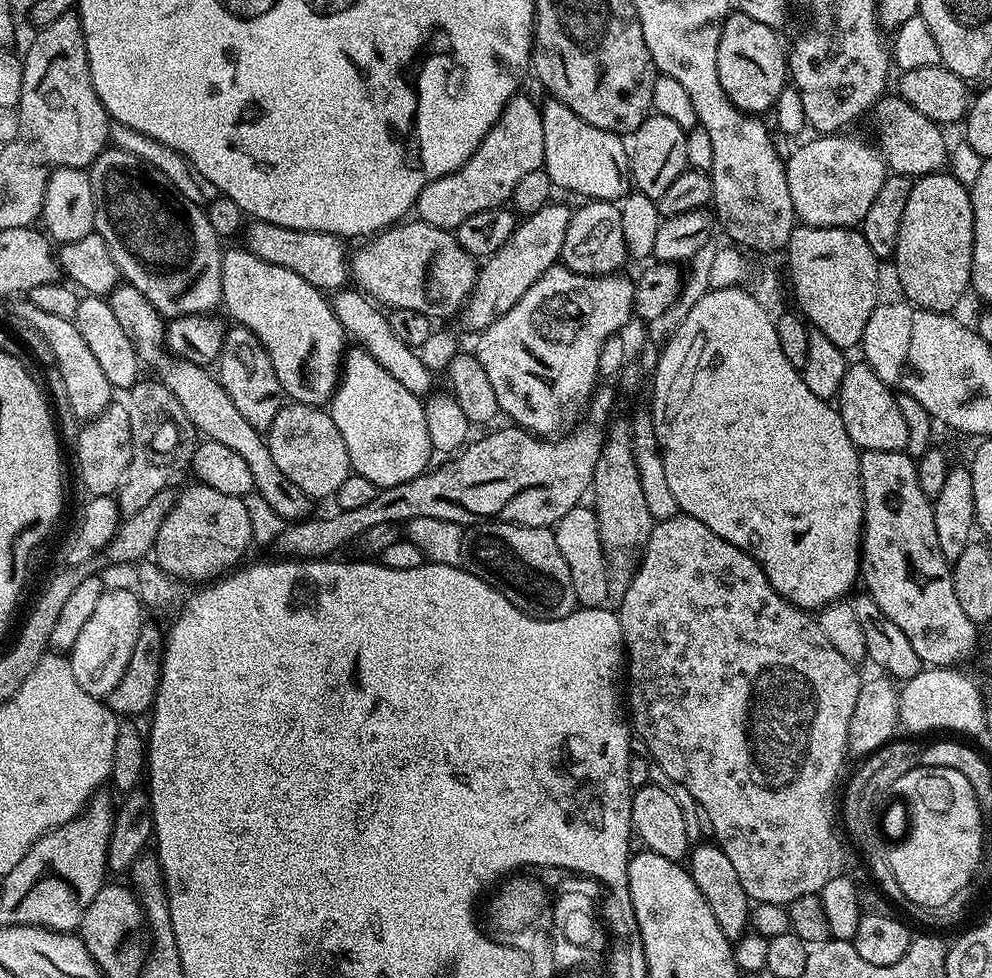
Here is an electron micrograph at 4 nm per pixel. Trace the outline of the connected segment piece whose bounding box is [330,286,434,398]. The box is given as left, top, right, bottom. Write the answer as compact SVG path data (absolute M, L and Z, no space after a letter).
M348 286L337 291L331 297L330 303L345 333L351 339L353 336L356 339L353 341L365 352L369 352L382 366L382 370L387 370L393 378L398 378L398 382L402 382L402 386L406 386L406 390L410 390L418 397L427 397L433 391L434 374L430 370L426 370L426 366L422 366L419 351L406 346L406 342L402 342L402 338L398 338L394 334L394 330L390 330L387 315L369 297L355 287Z

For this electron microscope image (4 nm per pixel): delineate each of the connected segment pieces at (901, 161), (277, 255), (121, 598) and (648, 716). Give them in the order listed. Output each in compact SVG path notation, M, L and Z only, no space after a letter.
M885 94L876 101L876 136L884 163L895 175L919 178L945 167L950 151L949 141L944 141L945 129L941 125L910 107L896 94Z
M265 220L249 223L246 247L262 262L274 262L274 266L286 266L310 282L310 286L321 290L340 290L350 280L350 252L344 249L345 241L329 232L311 232L310 230L290 230L286 226L274 226Z
M109 587L105 590L102 598L98 598L98 606L94 606L94 614L90 614L86 626L82 626L78 642L74 642L70 653L78 686L82 686L86 694L97 698L107 698L110 690L114 690L114 686L122 682L130 654L134 654L134 642L138 642L140 627L146 623L141 597L129 588Z
M677 514L666 518L665 520L653 523L652 533L646 542L643 553L640 557L640 564L636 568L634 578L630 582L630 586L626 590L626 594L618 601L618 615L620 625L622 626L622 634L624 635L624 651L626 653L626 708L630 713L630 724L640 735L640 740L645 744L647 755L650 757L651 763L656 764L673 780L676 784L681 784L698 803L704 807L704 812L708 815L708 824L712 827L715 843L719 844L721 850L726 854L726 858L730 858L730 863L734 866L734 871L738 874L738 879L742 881L742 890L746 890L749 901L756 904L783 904L785 906L792 904L794 898L802 898L802 894L819 894L826 886L826 882L834 874L832 868L836 864L836 836L832 833L832 816L828 813L828 799L832 796L832 791L836 788L836 779L840 776L840 771L844 768L844 756L849 755L848 751L848 735L850 734L850 718L854 718L854 706L858 706L858 690L862 683L862 676L856 673L857 665L851 660L842 658L842 654L838 654L838 650L834 650L834 646L830 646L830 638L826 638L826 634L822 634L819 619L812 620L805 609L800 608L797 604L791 604L786 598L782 598L782 594L778 594L778 590L774 590L774 586L770 586L770 582L766 578L764 568L750 554L746 554L738 546L734 546L730 542L726 542L722 538L718 538L718 534L714 534L714 530L710 530L710 526L702 526L702 522L698 522L698 518Z

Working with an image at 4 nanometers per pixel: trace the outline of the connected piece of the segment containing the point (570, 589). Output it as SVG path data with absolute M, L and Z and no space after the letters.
M476 522L465 531L462 538L460 564L470 574L482 578L502 598L514 602L518 610L538 620L566 618L578 605L574 594L574 582L566 567L566 558L558 550L556 534L552 528L531 528L521 524Z

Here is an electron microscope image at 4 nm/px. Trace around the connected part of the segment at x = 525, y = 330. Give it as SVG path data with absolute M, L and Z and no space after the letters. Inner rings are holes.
M557 266L546 270L546 274L542 274L542 278L538 278L538 282L534 282L534 286L530 286L530 290L526 290L526 294L522 294L522 298L518 298L518 302L510 310L506 310L506 314L502 314L499 318L494 321L488 328L483 329L479 333L480 345L474 348L475 355L480 357L482 367L485 368L487 376L490 378L490 382L494 385L494 394L498 394L498 406L500 407L501 413L506 417L509 416L511 423L517 428L525 428L527 432L532 433L534 436L541 438L559 438L565 434L571 433L574 425L585 415L586 405L598 384L598 354L602 352L602 342L606 342L606 338L617 335L621 331L620 327L627 322L628 319L633 319L634 309L632 303L634 302L634 290L636 289L635 283L631 279L627 280L624 274L613 274L611 276L580 276L574 270L563 266Z

